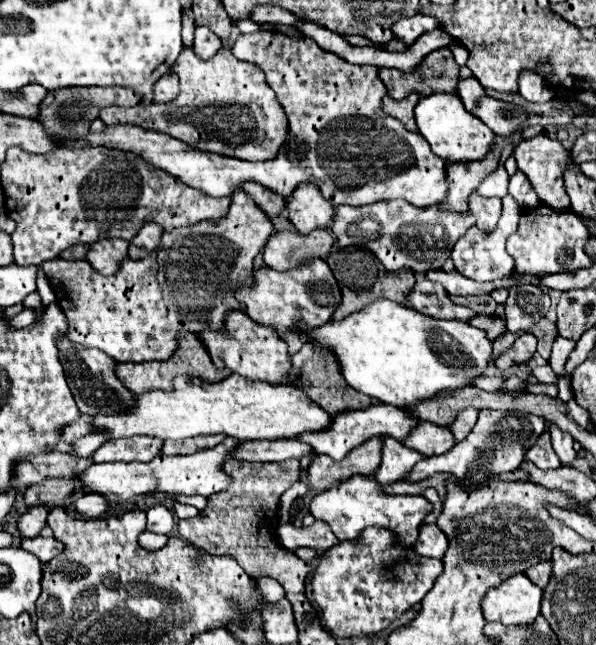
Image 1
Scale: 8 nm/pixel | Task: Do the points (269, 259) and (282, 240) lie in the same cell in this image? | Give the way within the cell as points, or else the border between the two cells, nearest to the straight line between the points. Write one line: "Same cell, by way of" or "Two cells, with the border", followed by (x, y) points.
Same cell, by way of (279, 251)

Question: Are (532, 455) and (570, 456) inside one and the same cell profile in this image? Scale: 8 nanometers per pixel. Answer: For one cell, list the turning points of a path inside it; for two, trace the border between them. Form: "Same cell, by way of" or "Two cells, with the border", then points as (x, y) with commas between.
Two cells, with the border (549, 431), (551, 435), (552, 447), (554, 448), (556, 455), (560, 458), (561, 465)

